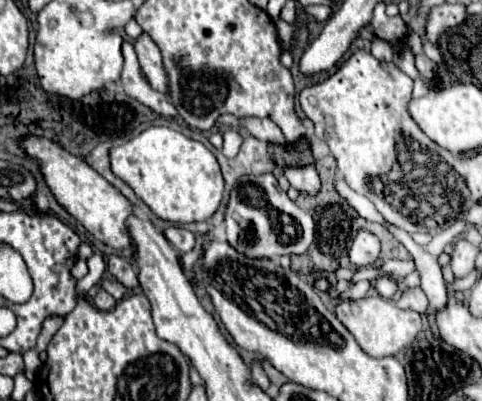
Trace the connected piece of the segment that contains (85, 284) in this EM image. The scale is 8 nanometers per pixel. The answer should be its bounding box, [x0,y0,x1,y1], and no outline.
[78,254,104,292]

